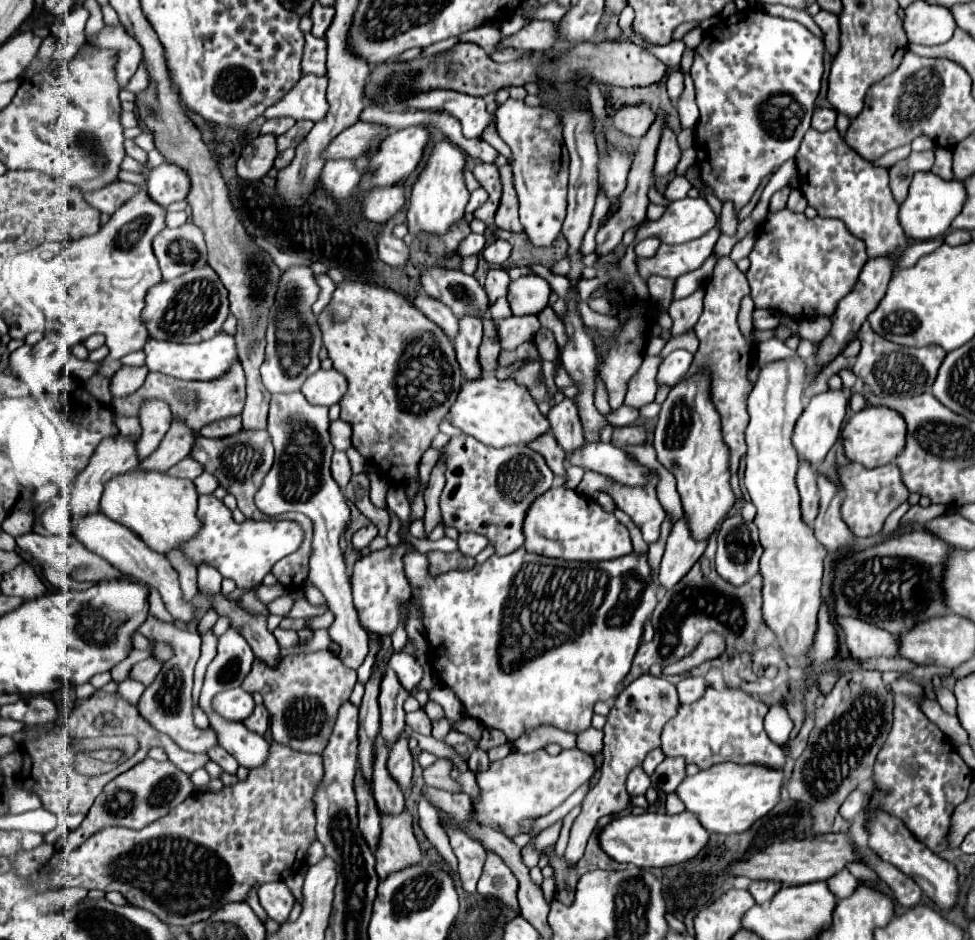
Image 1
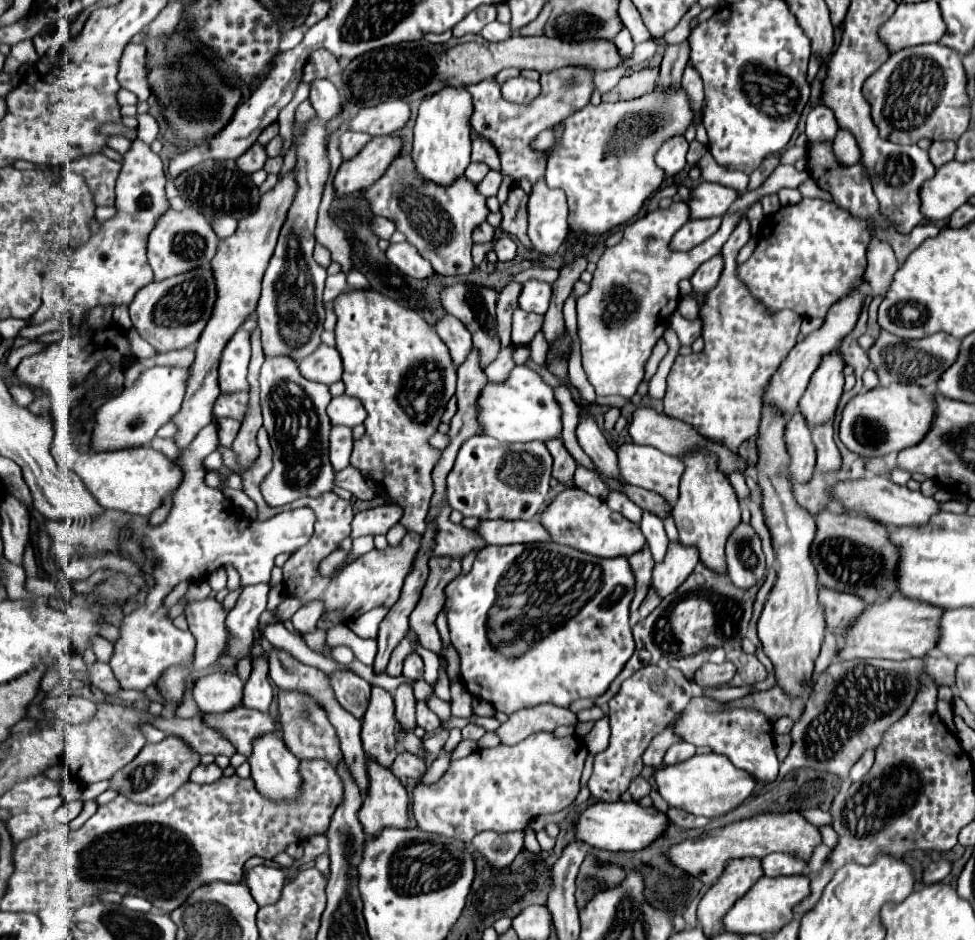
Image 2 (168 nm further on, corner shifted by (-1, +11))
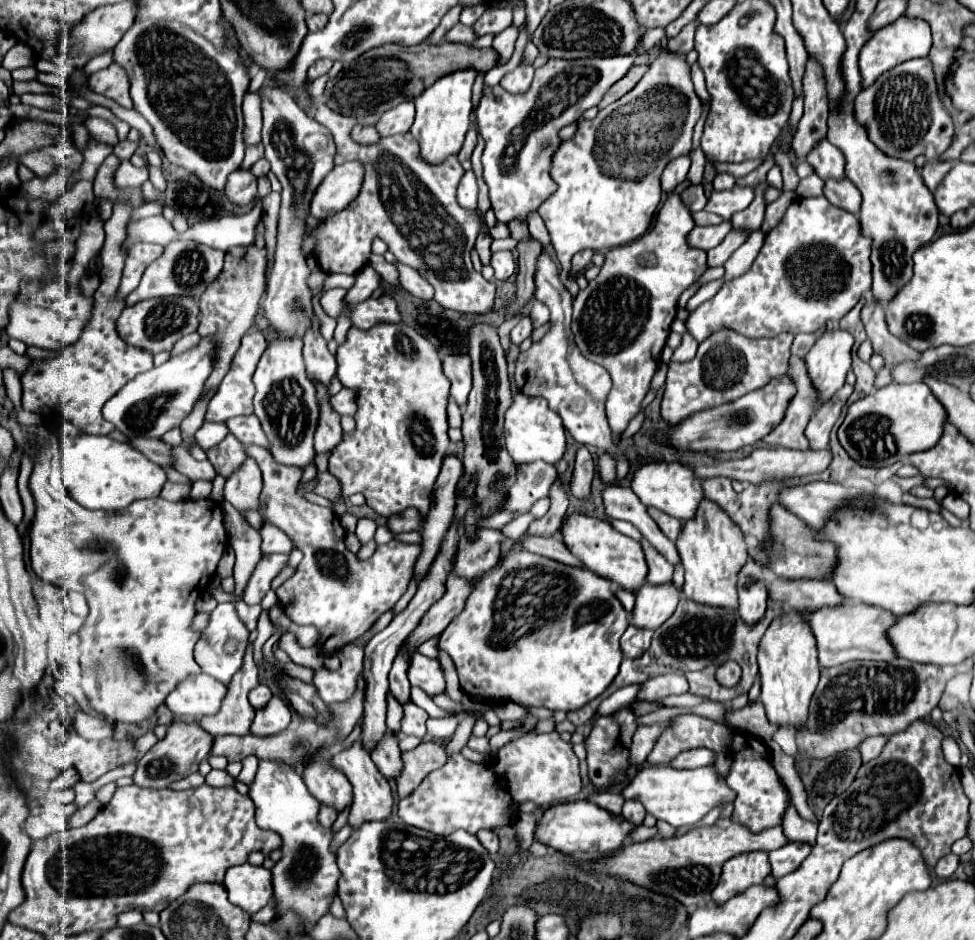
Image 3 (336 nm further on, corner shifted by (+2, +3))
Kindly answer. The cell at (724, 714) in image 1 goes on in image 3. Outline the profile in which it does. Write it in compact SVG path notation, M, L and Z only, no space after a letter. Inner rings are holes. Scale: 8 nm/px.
M734 733L730 755L732 755L732 765L728 773L728 787L736 791L732 821L746 825L754 833L766 827L780 825L790 795L778 781L778 775L770 763L768 747L758 737L750 737L748 733Z

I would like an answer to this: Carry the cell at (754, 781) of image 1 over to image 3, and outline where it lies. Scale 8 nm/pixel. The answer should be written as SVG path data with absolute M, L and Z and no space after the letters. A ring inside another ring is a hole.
M670 765L644 767L636 773L636 777L630 779L622 795L626 799L636 799L644 803L650 815L670 823L672 827L694 825L702 821L714 807L722 807L736 799L736 793L732 793L732 789L726 785L726 779L716 771L714 765L700 769L674 769Z

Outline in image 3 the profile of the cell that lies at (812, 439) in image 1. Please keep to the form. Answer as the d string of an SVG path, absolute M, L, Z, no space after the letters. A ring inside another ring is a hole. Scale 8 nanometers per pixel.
M824 331L806 355L808 377L818 393L818 405L830 401L830 397L846 383L852 345L854 337L848 331Z

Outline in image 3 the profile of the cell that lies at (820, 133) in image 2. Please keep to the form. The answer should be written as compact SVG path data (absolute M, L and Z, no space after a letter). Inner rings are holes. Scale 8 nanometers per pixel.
M820 141L820 145L816 145L816 149L812 149L812 153L808 153L806 161L814 167L816 175L820 175L824 181L834 177L834 179L842 179L844 177L844 157L842 151L836 149L830 141Z

